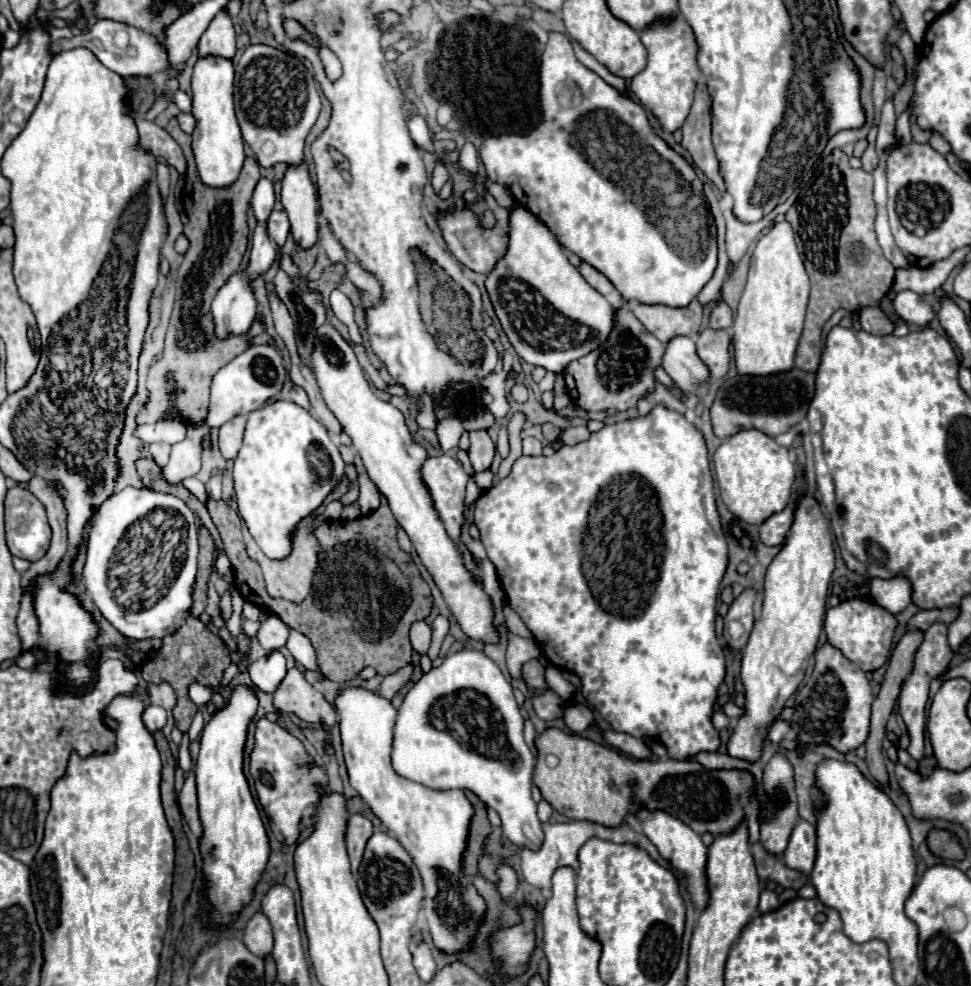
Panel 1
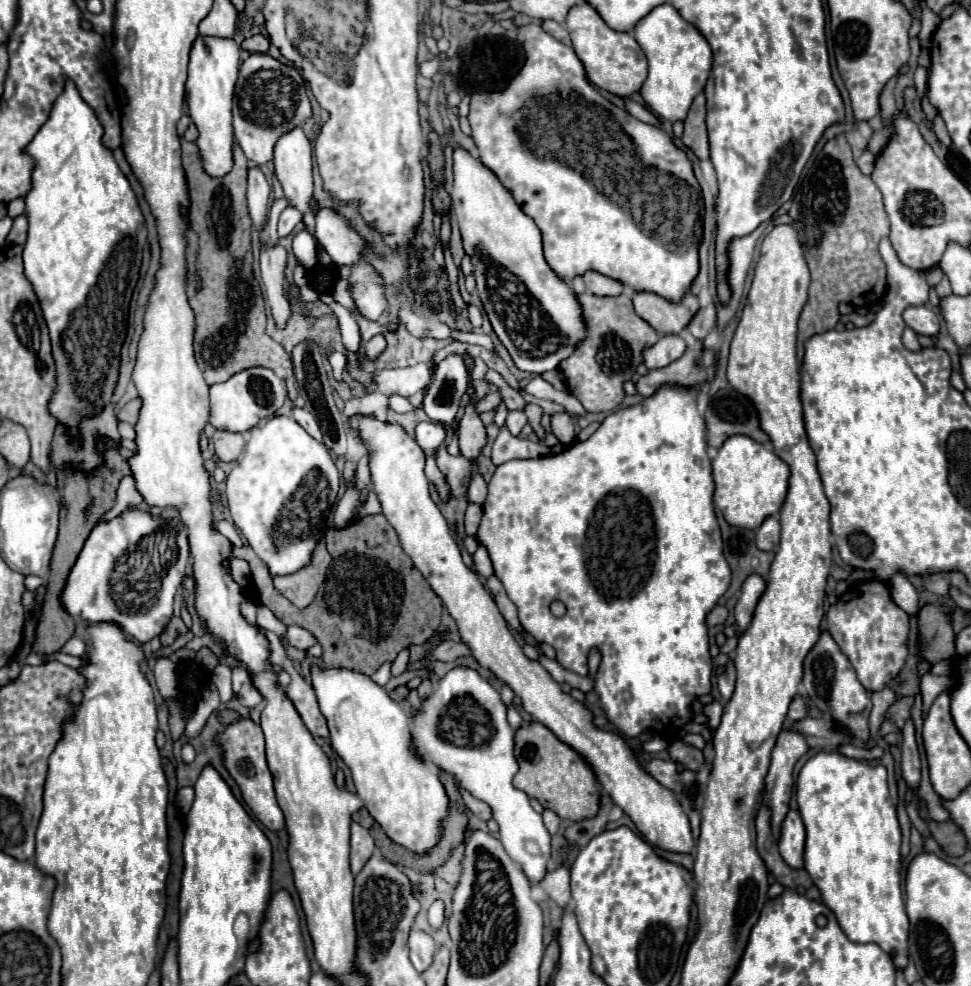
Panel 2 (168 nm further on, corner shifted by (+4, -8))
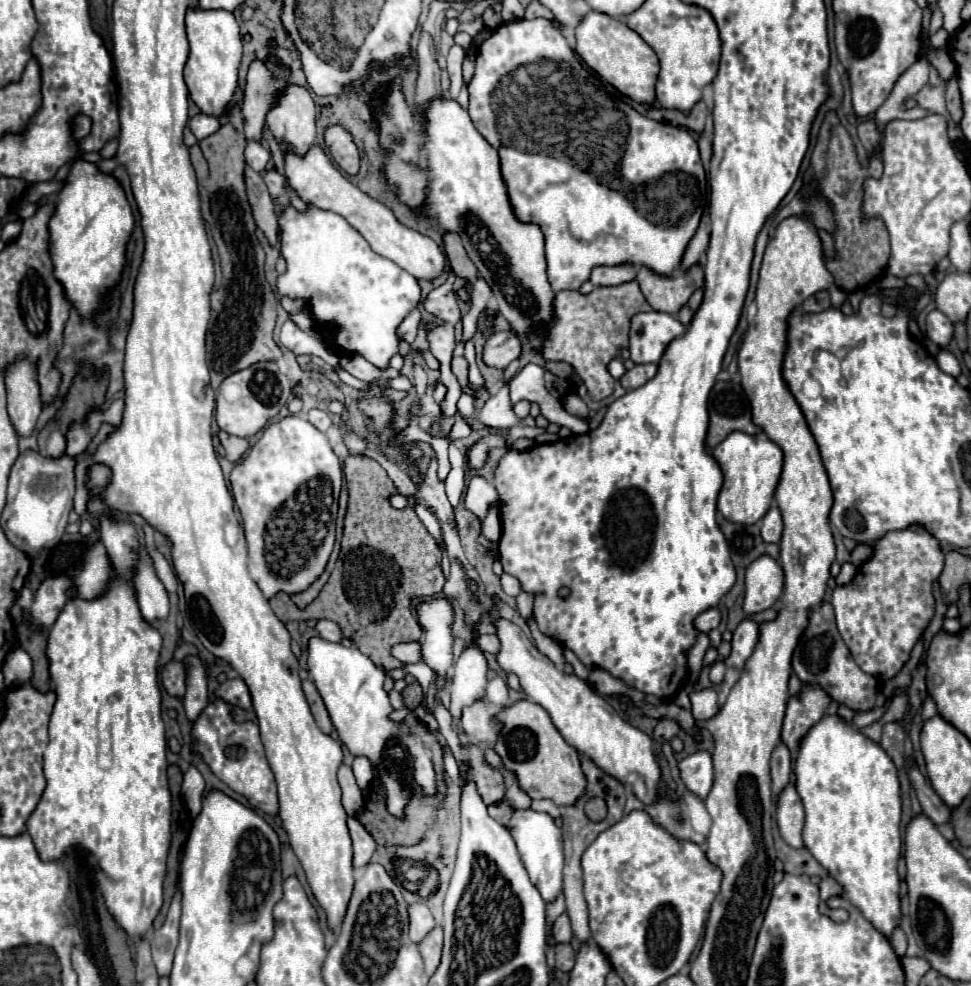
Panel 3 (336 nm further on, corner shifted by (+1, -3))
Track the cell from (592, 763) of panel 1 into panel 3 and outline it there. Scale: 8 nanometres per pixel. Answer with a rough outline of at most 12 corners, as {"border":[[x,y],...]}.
{"border":[[527,699],[495,715],[495,753],[531,799],[585,793],[577,749]]}

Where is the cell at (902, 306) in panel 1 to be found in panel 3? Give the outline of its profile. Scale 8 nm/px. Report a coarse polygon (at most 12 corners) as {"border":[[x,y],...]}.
{"border":[[937,309],[927,315],[927,337],[947,347],[953,323]]}

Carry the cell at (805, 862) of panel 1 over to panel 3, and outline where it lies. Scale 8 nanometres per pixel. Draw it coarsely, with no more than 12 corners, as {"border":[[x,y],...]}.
{"border":[[787,785],[775,803],[783,839],[803,847],[803,803],[795,785]]}

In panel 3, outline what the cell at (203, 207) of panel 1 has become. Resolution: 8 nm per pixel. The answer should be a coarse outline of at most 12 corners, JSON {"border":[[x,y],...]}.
{"border":[[239,105],[189,149],[223,283],[211,293],[213,389],[281,359],[277,299],[243,183]]}

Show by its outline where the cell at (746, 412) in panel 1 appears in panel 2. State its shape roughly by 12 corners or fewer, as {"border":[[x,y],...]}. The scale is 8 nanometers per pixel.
{"border":[[734,388],[716,392],[706,410],[708,446],[734,434],[762,444],[758,410]]}

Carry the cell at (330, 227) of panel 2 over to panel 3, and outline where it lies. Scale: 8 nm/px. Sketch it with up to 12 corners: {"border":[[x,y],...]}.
{"border":[[317,143],[287,145],[285,177],[305,203],[345,217],[375,253],[433,281],[433,239],[359,191]]}

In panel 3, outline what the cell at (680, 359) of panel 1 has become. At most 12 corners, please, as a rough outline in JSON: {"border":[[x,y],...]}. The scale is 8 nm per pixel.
{"border":[[669,313],[631,317],[633,363],[659,363],[685,333]]}

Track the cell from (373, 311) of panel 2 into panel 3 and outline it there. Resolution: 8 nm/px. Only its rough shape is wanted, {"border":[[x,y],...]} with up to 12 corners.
{"border":[[277,213],[287,271],[335,353],[381,371],[423,299],[337,213]]}

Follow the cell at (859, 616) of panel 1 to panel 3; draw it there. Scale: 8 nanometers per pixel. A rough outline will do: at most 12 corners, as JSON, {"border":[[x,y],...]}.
{"border":[[921,525],[835,587],[861,671],[901,671],[935,615],[945,553]]}

